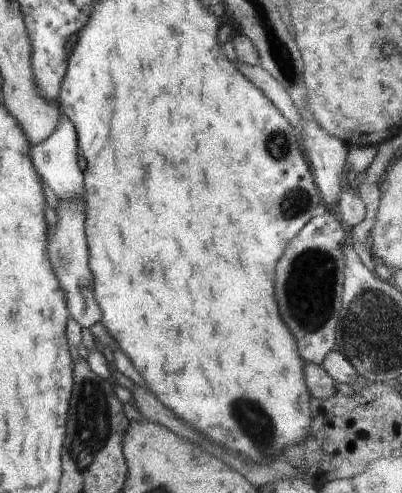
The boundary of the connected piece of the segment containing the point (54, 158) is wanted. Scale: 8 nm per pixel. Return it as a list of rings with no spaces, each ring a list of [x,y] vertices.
[[[60,113],[56,130],[50,134],[50,138],[30,148],[30,156],[32,156],[32,162],[38,174],[44,178],[44,182],[62,202],[84,200],[84,174],[78,164],[78,140],[76,138],[78,136],[76,136],[74,124],[70,122],[70,118],[66,118],[66,114]]]

